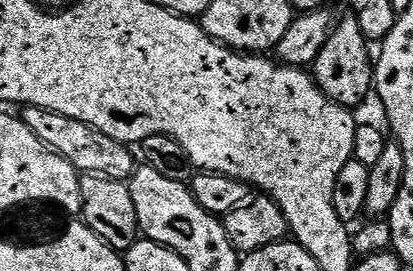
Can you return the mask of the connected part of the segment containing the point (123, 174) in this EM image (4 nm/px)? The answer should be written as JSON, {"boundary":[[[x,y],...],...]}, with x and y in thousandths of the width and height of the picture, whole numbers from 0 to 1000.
{"boundary":[[[80,387],[56,391],[53,439],[63,469],[73,469],[82,498],[92,498],[102,531],[157,579],[196,642],[308,672],[334,620],[332,583],[329,594],[320,583],[322,554],[312,539],[247,498],[189,439],[169,439],[160,424],[140,424],[131,410],[111,410]]]}

